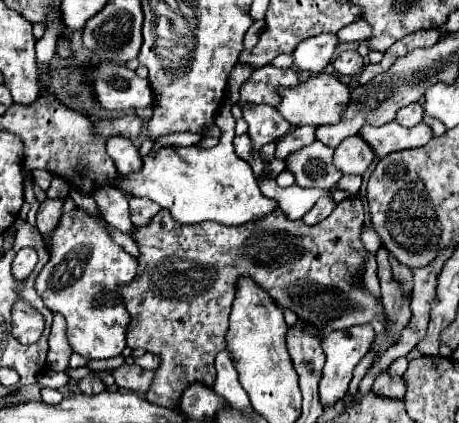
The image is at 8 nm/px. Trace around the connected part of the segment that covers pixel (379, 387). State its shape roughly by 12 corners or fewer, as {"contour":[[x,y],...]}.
{"contour":[[380,373],[372,393],[402,399],[406,383],[402,377]]}

